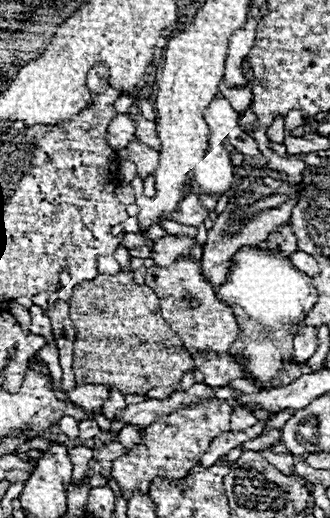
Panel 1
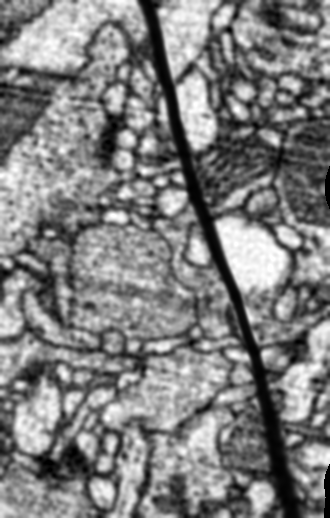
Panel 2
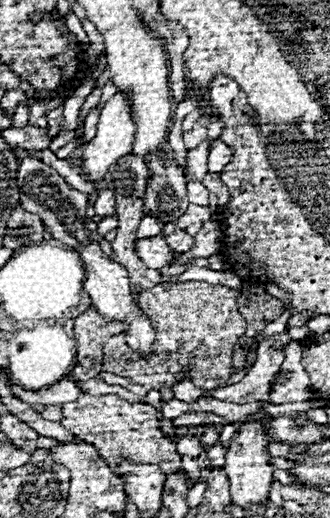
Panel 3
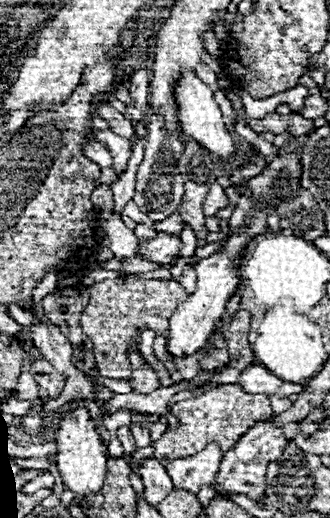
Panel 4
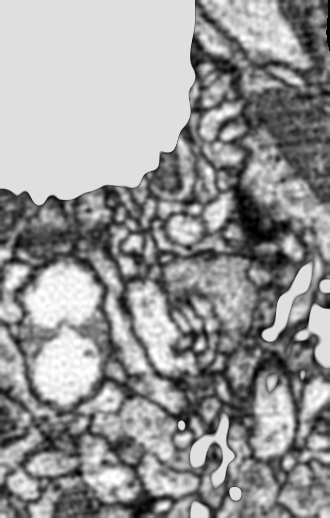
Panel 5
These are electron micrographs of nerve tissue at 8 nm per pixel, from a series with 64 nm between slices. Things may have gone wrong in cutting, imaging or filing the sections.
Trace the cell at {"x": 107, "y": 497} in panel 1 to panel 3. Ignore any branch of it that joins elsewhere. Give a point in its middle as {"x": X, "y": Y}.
{"x": 196, "y": 493}

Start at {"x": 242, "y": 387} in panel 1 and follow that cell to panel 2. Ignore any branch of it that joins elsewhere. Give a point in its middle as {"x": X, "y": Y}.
{"x": 204, "y": 345}

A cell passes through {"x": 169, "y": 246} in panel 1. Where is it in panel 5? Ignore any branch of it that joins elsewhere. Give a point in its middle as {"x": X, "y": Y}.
{"x": 186, "y": 230}

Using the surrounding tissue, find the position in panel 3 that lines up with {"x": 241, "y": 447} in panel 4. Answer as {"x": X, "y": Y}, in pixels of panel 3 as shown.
{"x": 91, "y": 455}

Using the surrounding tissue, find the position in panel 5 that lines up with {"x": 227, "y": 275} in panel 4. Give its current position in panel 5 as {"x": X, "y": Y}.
{"x": 121, "y": 293}

